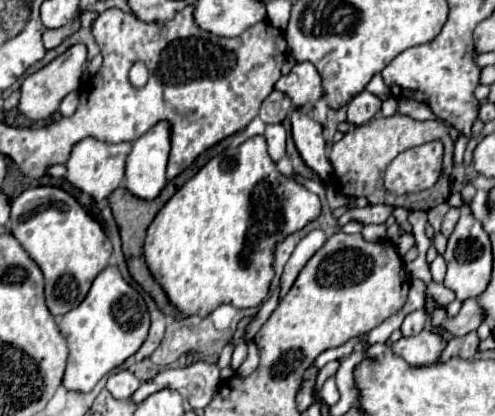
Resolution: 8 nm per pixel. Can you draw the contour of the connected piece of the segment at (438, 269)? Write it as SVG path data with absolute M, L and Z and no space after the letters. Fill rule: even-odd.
M436 255L436 259L430 263L430 273L432 273L432 279L442 283L444 281L444 273L446 273L446 261L442 255Z

